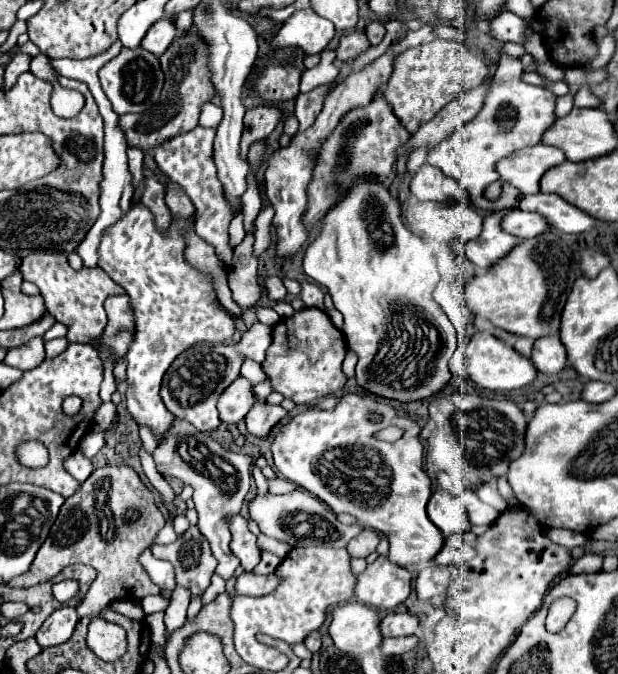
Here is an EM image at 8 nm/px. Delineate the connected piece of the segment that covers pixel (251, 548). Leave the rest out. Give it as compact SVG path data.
M232 515L230 519L230 551L240 559L240 567L250 573L260 563L260 549L256 545L256 535L248 531L246 519L242 515Z

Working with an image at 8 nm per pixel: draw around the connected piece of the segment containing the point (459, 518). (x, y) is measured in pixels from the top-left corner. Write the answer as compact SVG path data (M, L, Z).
M446 491L432 493L426 511L430 515L430 521L444 533L444 537L454 533L466 533L472 527L466 509Z

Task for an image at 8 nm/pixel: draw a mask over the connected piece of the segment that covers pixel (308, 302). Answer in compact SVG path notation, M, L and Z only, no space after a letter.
M300 281L300 285L302 285L302 291L298 297L304 301L304 305L324 309L324 291L320 289L320 285L310 285L308 281Z

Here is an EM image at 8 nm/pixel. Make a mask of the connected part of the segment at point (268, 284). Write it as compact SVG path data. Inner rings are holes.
M272 275L272 277L266 277L266 279L264 279L264 295L266 295L268 299L282 301L288 293L286 293L286 289L284 289L284 285L282 285L282 279Z

